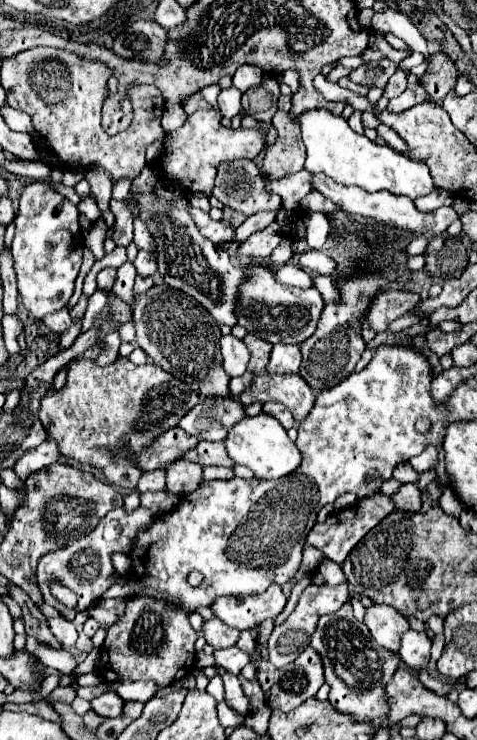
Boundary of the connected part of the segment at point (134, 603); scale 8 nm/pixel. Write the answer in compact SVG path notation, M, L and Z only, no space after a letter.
M133 597L127 601L123 621L107 631L101 647L99 673L105 681L155 681L157 687L167 687L195 669L195 641L197 633L187 615L163 605L151 597Z

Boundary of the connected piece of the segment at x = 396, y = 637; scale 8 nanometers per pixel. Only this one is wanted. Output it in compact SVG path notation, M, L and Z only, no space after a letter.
M391 605L369 607L365 613L365 623L375 641L393 653L399 651L401 637L409 631L409 621Z

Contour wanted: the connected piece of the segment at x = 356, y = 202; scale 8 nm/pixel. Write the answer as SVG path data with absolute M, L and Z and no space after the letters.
M317 173L313 177L313 187L319 193L323 193L327 199L337 203L345 213L357 213L357 215L363 215L363 217L371 217L371 219L377 219L377 221L389 225L389 227L405 229L405 231L411 231L411 233L417 233L417 235L439 235L439 231L445 231L451 225L451 221L455 221L453 207L439 207L431 213L423 213L415 207L413 199L409 199L405 195L395 195L395 193L389 193L389 191L367 193L359 187L343 187L343 185L331 181L323 173Z

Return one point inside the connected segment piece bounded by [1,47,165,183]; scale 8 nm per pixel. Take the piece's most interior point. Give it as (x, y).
(62, 93)

